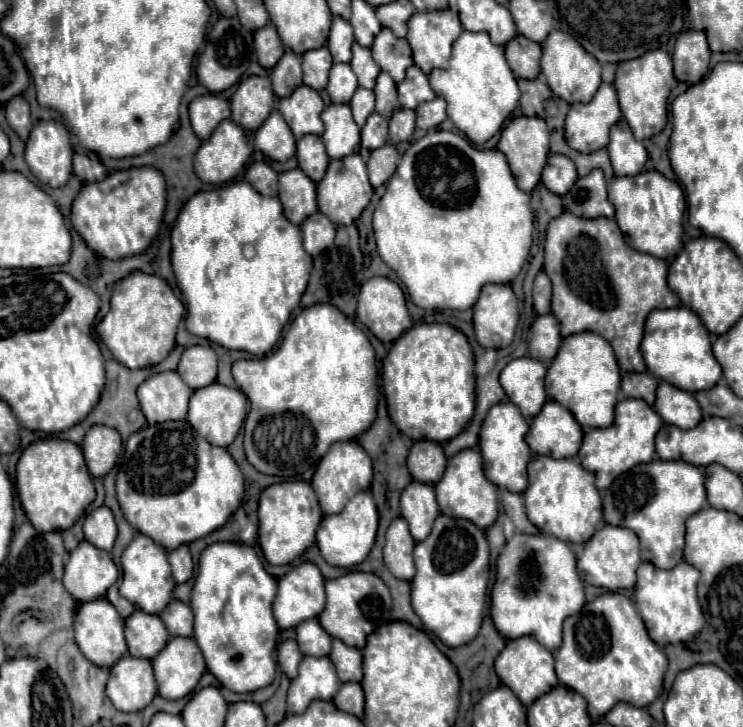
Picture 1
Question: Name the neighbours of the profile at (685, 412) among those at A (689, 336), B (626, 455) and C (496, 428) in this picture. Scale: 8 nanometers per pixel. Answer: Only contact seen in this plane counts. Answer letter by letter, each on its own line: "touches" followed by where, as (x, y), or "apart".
A: touches (676, 386)
B: touches (658, 414)
C: apart

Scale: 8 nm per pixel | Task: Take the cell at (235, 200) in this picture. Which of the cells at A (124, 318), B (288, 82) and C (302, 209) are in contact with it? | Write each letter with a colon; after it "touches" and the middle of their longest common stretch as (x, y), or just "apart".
A: touches (184, 306)
B: apart
C: touches (284, 213)

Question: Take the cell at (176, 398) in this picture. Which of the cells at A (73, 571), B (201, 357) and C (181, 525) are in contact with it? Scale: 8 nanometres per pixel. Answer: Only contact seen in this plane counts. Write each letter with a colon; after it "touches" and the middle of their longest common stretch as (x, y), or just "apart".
A: apart
B: touches (184, 381)
C: touches (166, 421)

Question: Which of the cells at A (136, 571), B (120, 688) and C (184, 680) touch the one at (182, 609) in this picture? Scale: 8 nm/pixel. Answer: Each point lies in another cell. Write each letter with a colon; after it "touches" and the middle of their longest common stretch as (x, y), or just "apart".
A: touches (166, 606)
B: apart
C: touches (180, 636)

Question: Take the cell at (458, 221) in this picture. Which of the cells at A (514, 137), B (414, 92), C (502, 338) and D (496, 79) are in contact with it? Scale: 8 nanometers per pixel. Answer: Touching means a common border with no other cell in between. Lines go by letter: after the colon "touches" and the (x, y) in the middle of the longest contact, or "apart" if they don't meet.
A: touches (512, 172)
B: apart
C: touches (489, 283)
D: touches (468, 139)

